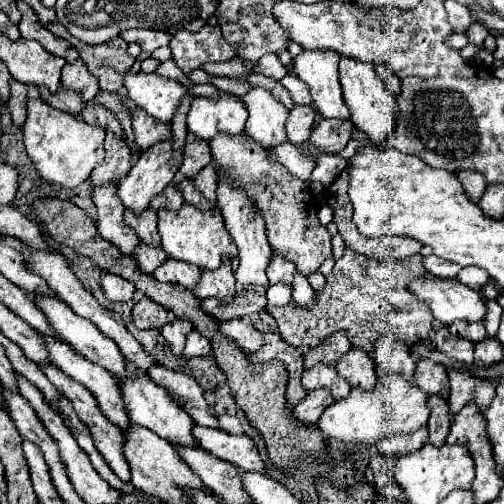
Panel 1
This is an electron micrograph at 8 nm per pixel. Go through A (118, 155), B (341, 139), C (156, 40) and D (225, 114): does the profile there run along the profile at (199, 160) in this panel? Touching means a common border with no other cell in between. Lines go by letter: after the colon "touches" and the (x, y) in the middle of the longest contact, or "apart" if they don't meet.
A: apart
B: apart
C: apart
D: touches (198, 137)

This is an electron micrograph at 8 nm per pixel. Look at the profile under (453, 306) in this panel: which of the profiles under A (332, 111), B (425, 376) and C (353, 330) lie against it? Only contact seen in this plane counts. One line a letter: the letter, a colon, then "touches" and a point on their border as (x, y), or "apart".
A: apart
B: apart
C: touches (419, 298)

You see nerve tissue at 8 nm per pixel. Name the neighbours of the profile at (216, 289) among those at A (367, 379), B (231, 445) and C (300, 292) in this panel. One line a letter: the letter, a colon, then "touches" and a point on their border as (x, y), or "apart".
A: apart
B: apart
C: apart

